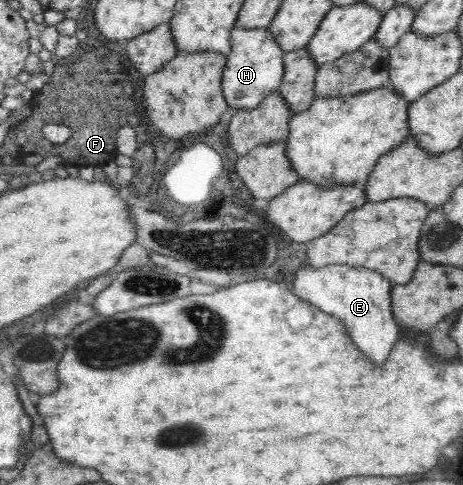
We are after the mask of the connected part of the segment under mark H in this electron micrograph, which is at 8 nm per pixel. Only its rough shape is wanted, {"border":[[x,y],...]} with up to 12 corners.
{"border":[[235,27],[222,77],[228,106],[252,110],[284,80],[268,27]]}

